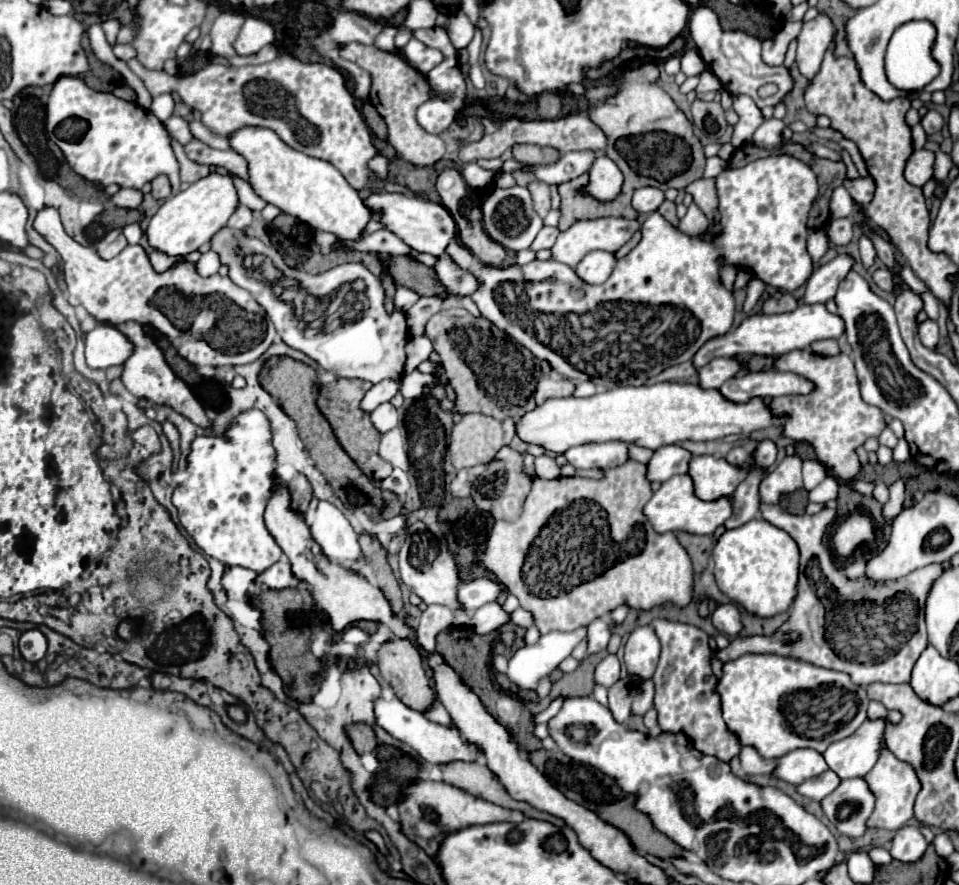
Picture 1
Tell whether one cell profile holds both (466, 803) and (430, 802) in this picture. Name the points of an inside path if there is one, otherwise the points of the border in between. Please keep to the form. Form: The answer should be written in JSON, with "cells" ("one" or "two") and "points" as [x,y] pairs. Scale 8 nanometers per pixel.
{"cells":"one","points":[[448,802]]}

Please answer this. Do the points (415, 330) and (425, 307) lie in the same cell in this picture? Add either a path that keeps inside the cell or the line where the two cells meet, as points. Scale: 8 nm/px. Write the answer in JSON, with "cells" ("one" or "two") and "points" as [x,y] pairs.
{"cells":"one","points":[[418,319]]}

